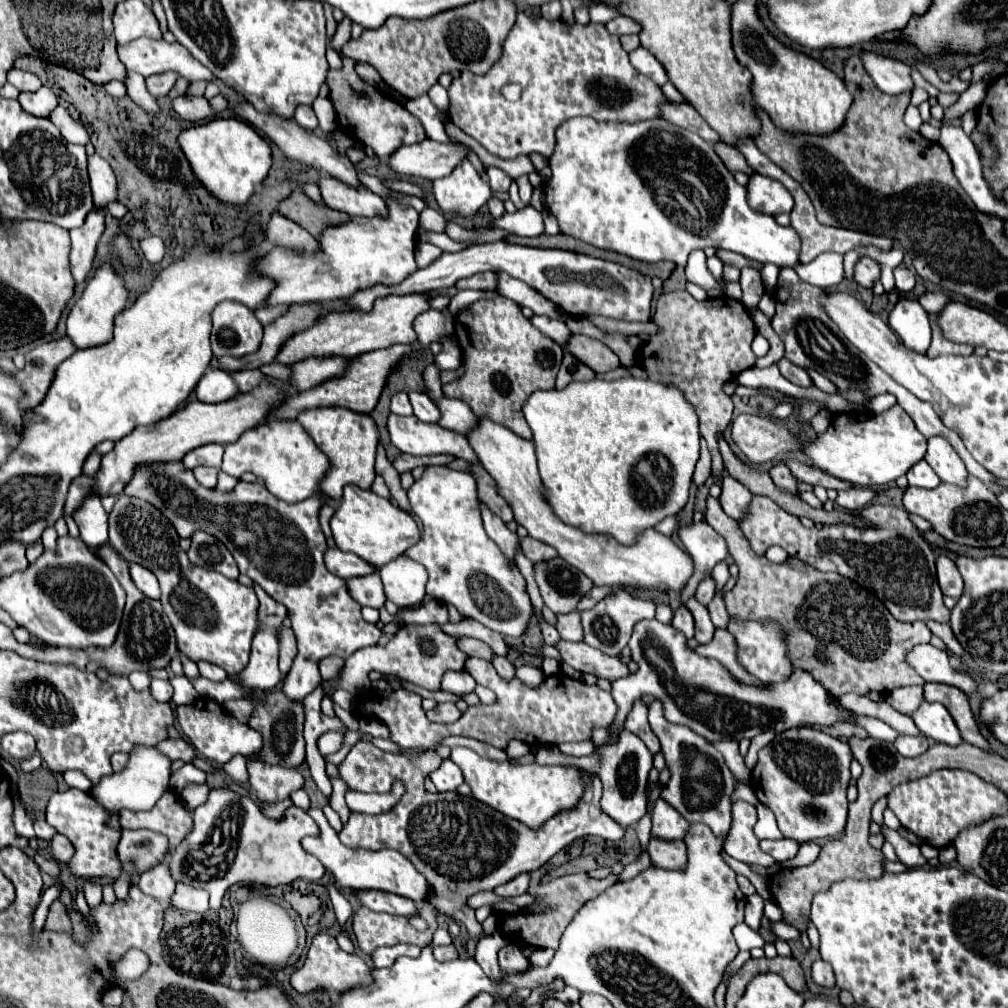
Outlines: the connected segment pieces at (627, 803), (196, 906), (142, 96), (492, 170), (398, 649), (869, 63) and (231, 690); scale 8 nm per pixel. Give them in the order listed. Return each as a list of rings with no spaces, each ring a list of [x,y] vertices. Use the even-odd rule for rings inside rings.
[[[622,731],[616,745],[598,747],[590,756],[575,757],[563,754],[556,745],[542,745],[535,754],[534,762],[539,765],[576,766],[596,773],[602,779],[602,811],[610,815],[622,827],[640,821],[646,815],[646,779],[652,769],[652,757],[646,745],[630,731]]]
[[[176,885],[174,907],[184,911],[208,911],[208,897],[204,889],[190,889],[190,885]]]
[[[126,70],[126,72],[126,87],[128,87],[128,95],[130,95],[130,99],[132,99],[136,105],[140,105],[146,113],[150,113],[150,115],[158,115],[158,113],[160,113],[158,101],[156,101],[156,97],[152,97],[152,95],[148,93],[148,89],[146,89],[145,85],[145,78],[138,73],[128,70]]]
[[[488,167],[486,169],[486,177],[488,177],[488,185],[494,191],[508,191],[512,185],[512,177],[508,177],[502,169],[498,167]]]
[[[402,625],[400,631],[388,641],[386,647],[374,645],[374,647],[364,647],[358,649],[356,653],[352,653],[346,659],[346,665],[342,669],[342,675],[338,681],[324,681],[322,687],[328,693],[330,689],[346,689],[354,695],[362,693],[362,689],[370,689],[370,679],[368,673],[372,669],[382,671],[384,675],[394,673],[398,677],[402,677],[404,681],[410,681],[414,685],[420,685],[428,691],[440,691],[440,683],[442,683],[442,675],[446,671],[458,671],[464,667],[466,661],[466,653],[462,653],[456,647],[454,637],[446,635],[438,625]]]
[[[860,51],[860,61],[866,73],[872,77],[874,85],[884,93],[904,93],[906,89],[914,89],[910,79],[910,67],[900,59],[878,51]]]
[[[202,675],[196,677],[196,679],[190,679],[190,683],[194,685],[194,689],[200,693],[200,695],[206,695],[206,697],[212,697],[214,701],[218,703],[224,703],[224,701],[230,701],[230,699],[242,699],[244,697],[244,691],[234,685],[230,679],[228,681],[220,681],[220,683],[214,683],[210,679],[204,679]]]

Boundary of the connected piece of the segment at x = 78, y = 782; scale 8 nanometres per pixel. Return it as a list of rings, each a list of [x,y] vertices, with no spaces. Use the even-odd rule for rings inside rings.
[[[66,771],[64,773],[64,781],[68,787],[74,787],[74,789],[80,789],[80,791],[88,791],[92,787],[90,779],[84,775],[84,773],[78,773],[78,771]]]

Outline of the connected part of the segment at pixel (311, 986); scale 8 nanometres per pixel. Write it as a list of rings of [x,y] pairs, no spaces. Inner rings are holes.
[[[318,933],[312,939],[312,945],[308,949],[308,957],[304,961],[304,967],[300,971],[292,973],[290,983],[298,993],[312,993],[312,991],[328,991],[328,989],[332,989],[338,995],[342,995],[346,991],[358,987],[358,985],[370,985],[372,983],[372,967],[368,967],[366,961],[360,955],[344,953],[338,947],[336,939],[330,937],[328,933]]]

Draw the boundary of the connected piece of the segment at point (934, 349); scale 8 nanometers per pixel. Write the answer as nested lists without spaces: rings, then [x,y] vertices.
[[[930,313],[930,325],[932,325],[932,343],[930,349],[926,351],[928,357],[938,357],[938,355],[972,355],[974,353],[974,345],[962,345],[962,343],[954,343],[948,341],[942,335],[942,329],[938,325],[938,313]]]

